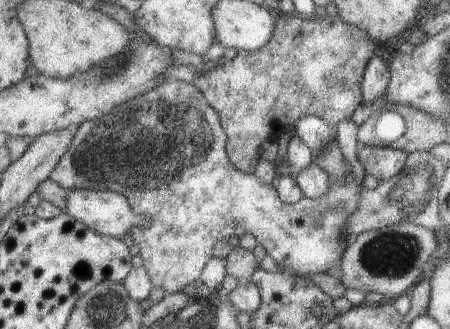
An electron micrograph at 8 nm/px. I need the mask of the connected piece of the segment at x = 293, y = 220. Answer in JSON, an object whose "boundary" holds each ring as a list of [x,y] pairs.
{"boundary":[[[167,79],[161,83],[159,87],[149,90],[143,95],[137,95],[129,101],[123,102],[115,106],[108,114],[97,119],[90,119],[78,126],[78,130],[73,134],[71,145],[63,154],[63,157],[58,161],[53,172],[51,172],[50,180],[59,184],[67,190],[103,190],[117,192],[124,196],[135,212],[135,215],[149,214],[151,216],[151,226],[147,228],[134,227],[131,231],[131,237],[134,243],[139,245],[140,254],[143,257],[143,267],[148,271],[150,280],[155,287],[155,294],[166,295],[171,293],[179,293],[185,285],[198,281],[201,272],[208,260],[211,258],[211,252],[216,242],[223,239],[229,239],[231,236],[243,236],[250,233],[258,241],[258,244],[263,245],[269,257],[271,257],[281,268],[289,268],[301,275],[309,276],[313,273],[327,273],[331,266],[339,263],[340,257],[343,255],[346,248],[347,239],[342,236],[343,226],[346,224],[347,218],[358,208],[360,200],[360,190],[363,186],[355,182],[354,174],[351,171],[351,166],[346,162],[348,170],[346,176],[342,180],[334,180],[330,177],[330,188],[327,194],[317,199],[309,199],[304,197],[302,200],[294,204],[286,204],[281,201],[278,196],[278,191],[275,185],[265,185],[261,183],[254,174],[244,174],[235,168],[229,161],[226,152],[227,136],[223,126],[220,124],[217,112],[208,104],[205,96],[192,84],[186,81],[175,81]]]}

